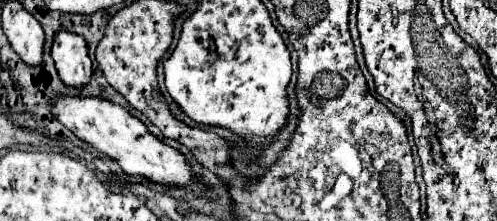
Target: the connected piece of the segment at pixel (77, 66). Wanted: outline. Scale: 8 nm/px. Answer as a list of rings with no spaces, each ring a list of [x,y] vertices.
[[[58,32],[52,44],[52,58],[60,80],[66,86],[82,88],[92,78],[92,62],[82,36],[72,32]]]

